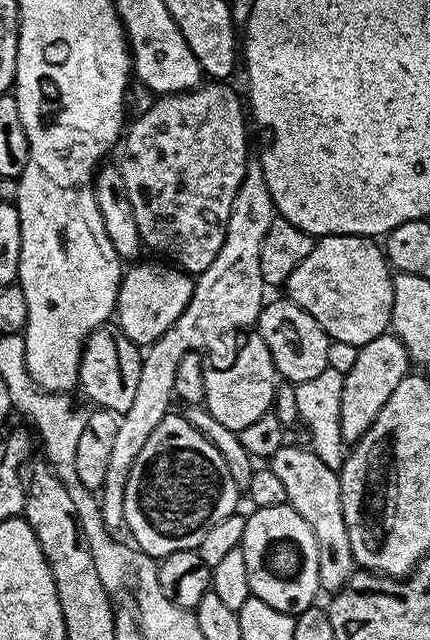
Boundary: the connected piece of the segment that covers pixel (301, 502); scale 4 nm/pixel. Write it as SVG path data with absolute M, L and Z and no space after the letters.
M291 442L284 443L269 458L269 467L277 479L285 485L287 503L305 522L309 522L309 530L313 530L313 538L317 538L317 574L319 587L324 593L334 594L343 591L356 575L357 565L353 558L353 546L349 546L349 529L345 527L345 510L341 506L341 486L339 472L329 470L321 458L312 452L310 447L298 448Z

